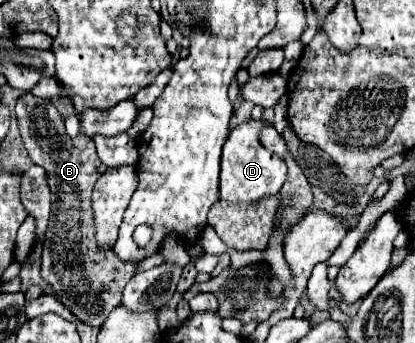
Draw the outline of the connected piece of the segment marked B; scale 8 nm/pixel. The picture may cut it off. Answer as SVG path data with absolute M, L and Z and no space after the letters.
M16 112L16 118L26 150L32 162L40 164L46 170L48 186L52 190L52 218L48 222L44 238L40 276L82 324L102 326L112 308L120 304L122 290L140 264L120 260L112 248L100 248L96 240L92 190L96 180L106 172L108 166L100 162L94 142L88 136L78 134L76 138L66 138L62 116L30 116L28 112Z

